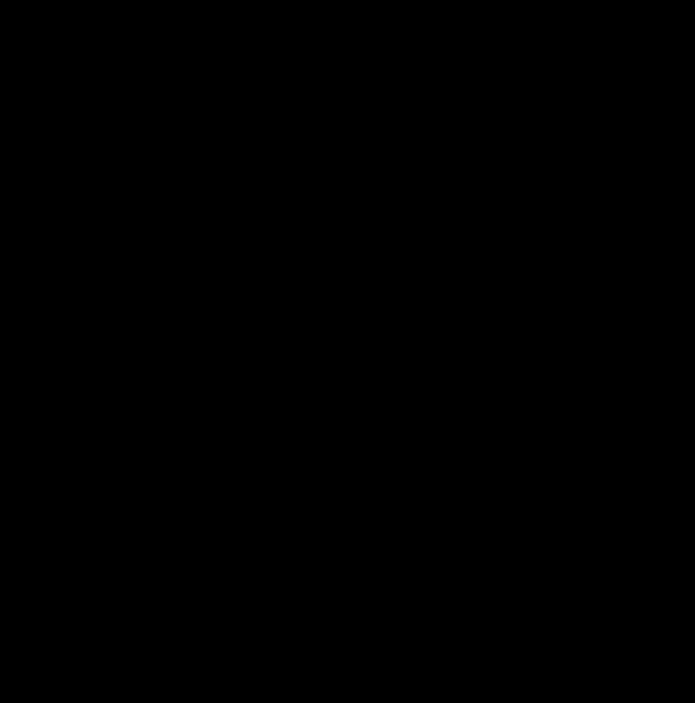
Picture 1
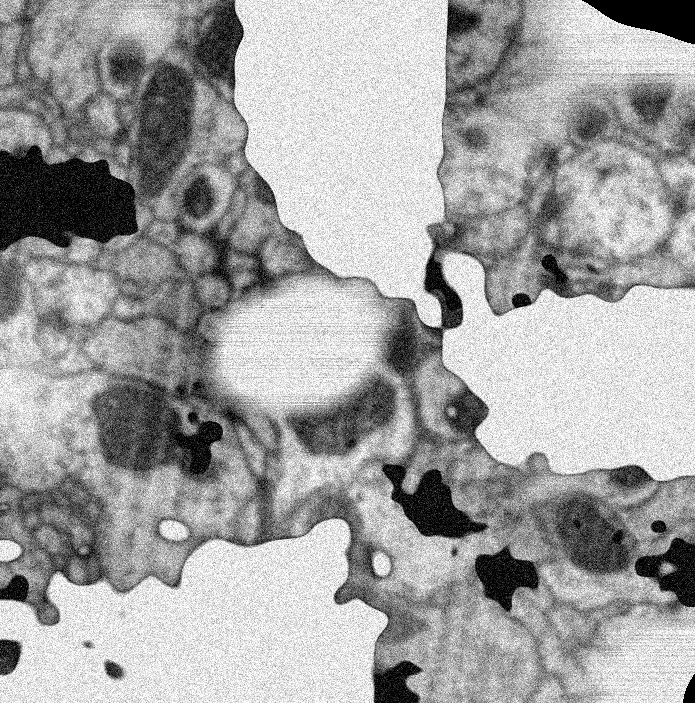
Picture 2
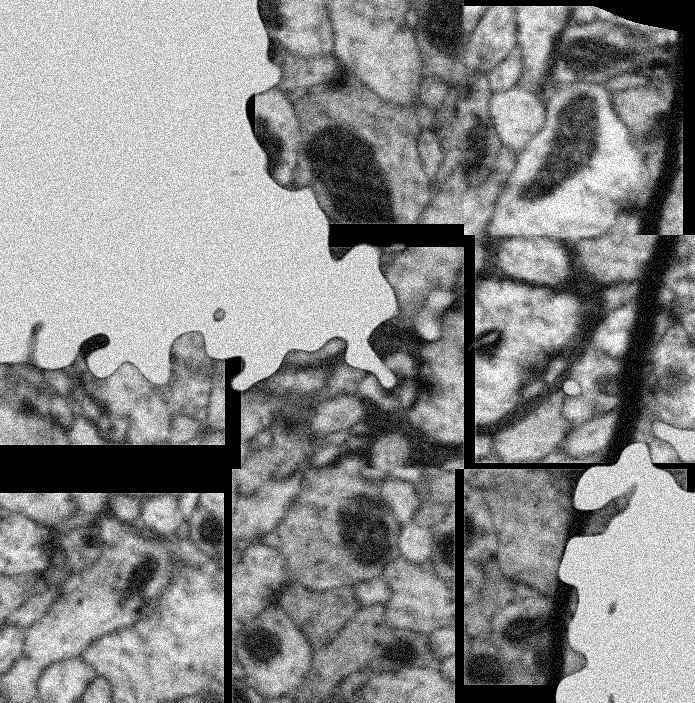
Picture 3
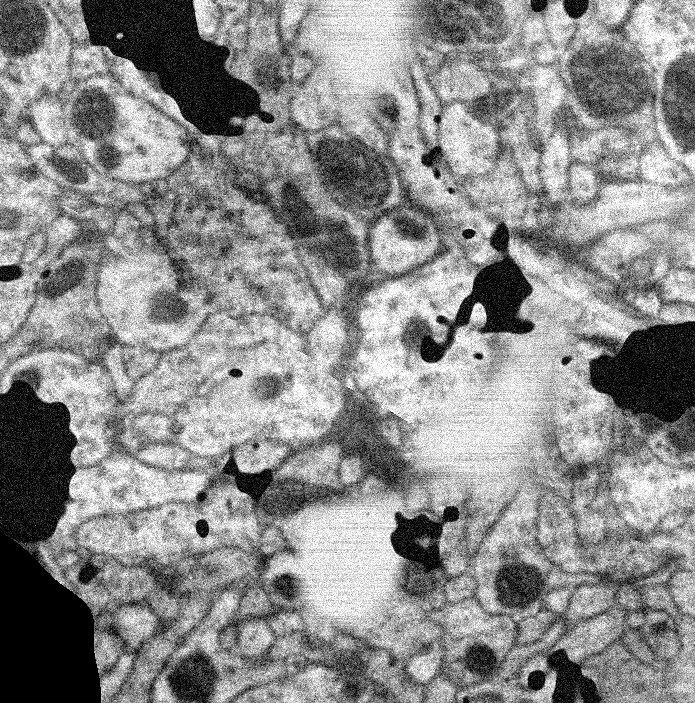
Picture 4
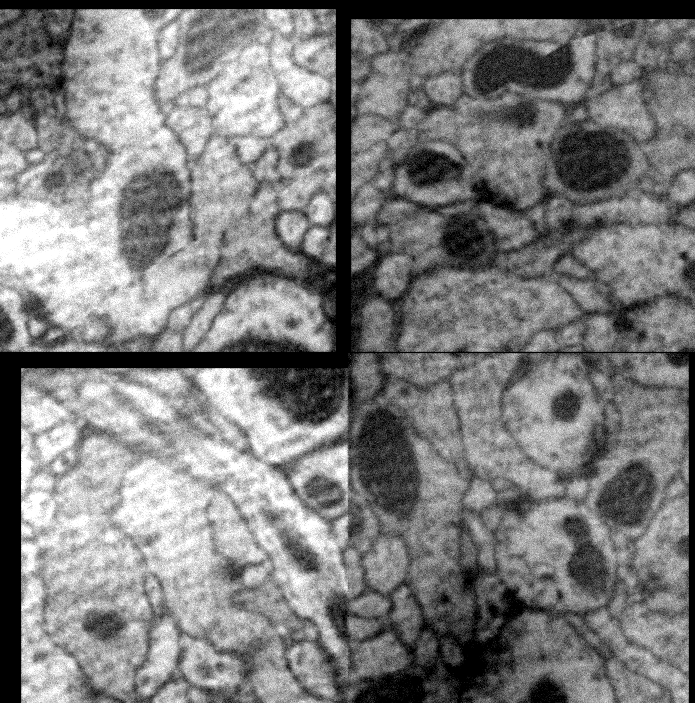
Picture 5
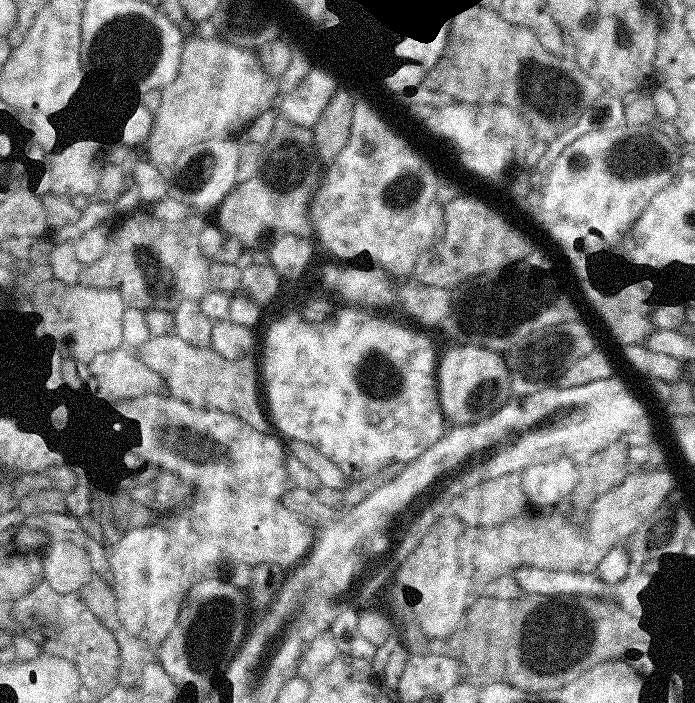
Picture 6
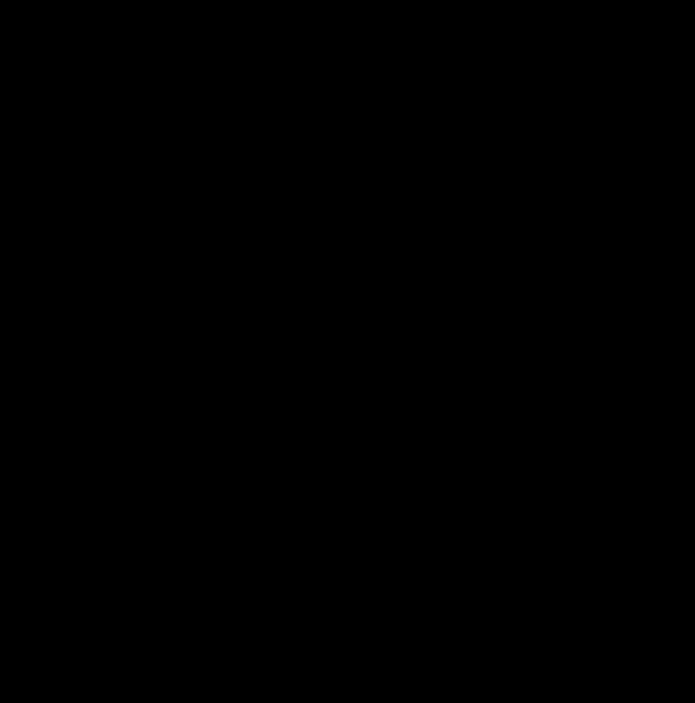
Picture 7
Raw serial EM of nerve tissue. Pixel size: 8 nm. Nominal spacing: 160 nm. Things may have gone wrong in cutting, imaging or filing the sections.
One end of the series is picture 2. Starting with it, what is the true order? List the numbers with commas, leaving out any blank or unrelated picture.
2, 5, 6, 4, 3

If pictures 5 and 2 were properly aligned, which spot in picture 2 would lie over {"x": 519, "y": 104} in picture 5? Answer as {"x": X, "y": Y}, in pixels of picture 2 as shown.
{"x": 165, "y": 89}

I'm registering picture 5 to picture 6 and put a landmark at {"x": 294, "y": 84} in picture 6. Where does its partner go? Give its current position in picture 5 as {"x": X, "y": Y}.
{"x": 537, "y": 222}

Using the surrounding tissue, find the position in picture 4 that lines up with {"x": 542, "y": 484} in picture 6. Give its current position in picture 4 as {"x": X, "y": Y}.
{"x": 472, "y": 149}

